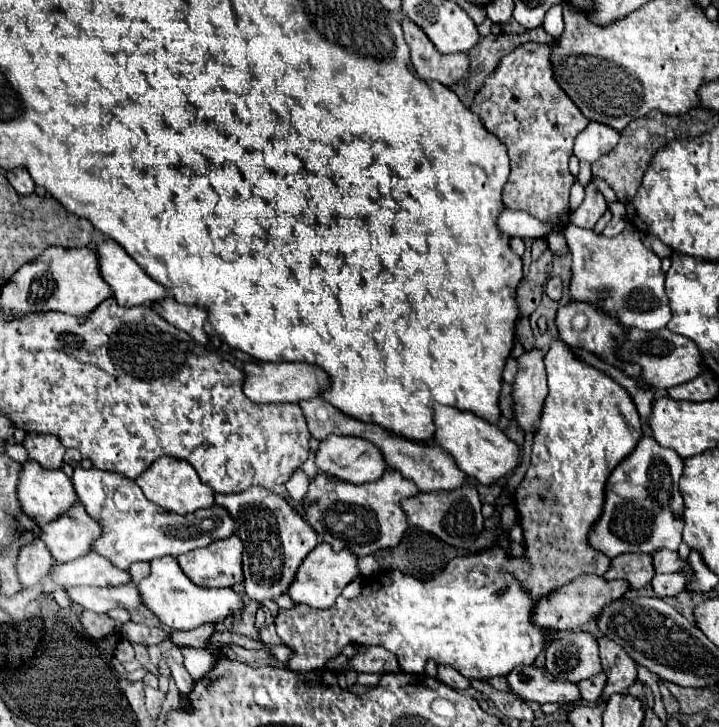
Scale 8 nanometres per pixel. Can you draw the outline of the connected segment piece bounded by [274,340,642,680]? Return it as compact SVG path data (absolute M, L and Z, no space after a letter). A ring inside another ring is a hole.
M552 342L550 352L544 356L544 364L550 392L544 402L540 426L534 434L532 462L514 494L524 532L524 554L514 558L506 556L500 546L492 546L480 554L450 560L440 574L426 580L406 576L400 570L374 574L370 576L370 582L364 582L358 598L346 600L340 596L338 604L328 610L314 610L304 604L294 606L292 610L280 610L274 624L282 642L294 650L294 658L286 664L290 670L322 670L328 658L342 654L344 646L360 644L384 646L394 652L400 668L408 674L422 674L426 660L432 658L436 664L450 664L468 680L480 680L506 676L516 666L532 666L548 642L558 636L556 630L532 624L534 608L548 590L556 590L580 574L598 572L604 576L608 572L610 558L600 550L590 548L588 534L590 526L598 522L598 514L602 514L606 478L610 476L610 470L614 470L614 466L618 466L618 462L622 462L622 458L626 458L626 454L630 454L640 442L642 422L630 394L600 370L576 360L564 342Z

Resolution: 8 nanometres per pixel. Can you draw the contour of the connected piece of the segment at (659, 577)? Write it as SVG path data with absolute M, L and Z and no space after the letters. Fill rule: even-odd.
M656 574L652 578L652 588L658 598L676 598L684 590L684 574Z

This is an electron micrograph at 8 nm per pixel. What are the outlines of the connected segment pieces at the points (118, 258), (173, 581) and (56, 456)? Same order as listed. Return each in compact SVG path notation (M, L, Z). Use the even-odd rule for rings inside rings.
M104 240L98 244L100 272L102 278L114 292L114 298L120 306L142 306L154 304L166 298L166 288L154 282L128 254L126 250L114 242Z
M162 556L150 562L150 576L140 582L140 594L142 602L146 602L146 608L150 608L162 624L174 628L174 630L194 630L204 624L218 624L226 620L232 614L242 614L244 594L236 592L232 588L202 588L196 586L186 574L180 570L176 558Z
M26 434L24 448L46 470L56 470L64 462L64 446L54 434Z

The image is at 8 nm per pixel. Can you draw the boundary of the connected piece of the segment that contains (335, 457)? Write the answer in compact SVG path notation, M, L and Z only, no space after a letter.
M328 436L320 442L316 464L322 472L352 484L376 482L388 468L378 446L354 436Z

